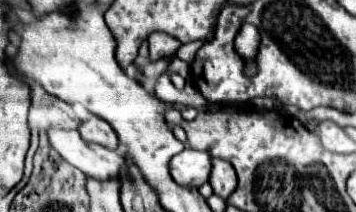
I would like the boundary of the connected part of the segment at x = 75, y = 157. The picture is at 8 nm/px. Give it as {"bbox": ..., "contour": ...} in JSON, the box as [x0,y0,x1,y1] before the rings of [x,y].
{"bbox":[48,126,124,180],"contour":[[[52,126],[48,128],[50,146],[72,166],[82,170],[84,174],[108,180],[118,178],[120,168],[124,168],[124,158],[116,150],[108,150],[98,144],[88,144],[76,130],[66,130]]]}

